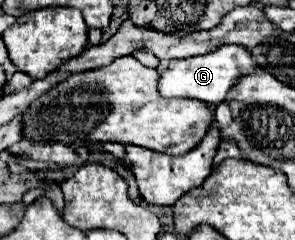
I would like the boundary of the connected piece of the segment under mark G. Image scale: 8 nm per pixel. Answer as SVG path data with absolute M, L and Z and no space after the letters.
M224 44L212 52L200 54L200 56L192 56L192 58L184 58L184 60L172 60L168 64L168 68L162 72L160 76L160 94L164 98L196 98L202 100L206 104L220 104L224 102L226 94L230 92L232 86L238 84L238 80L242 76L248 76L252 72L256 72L260 66L254 60L250 48L246 46L238 46L238 44Z

